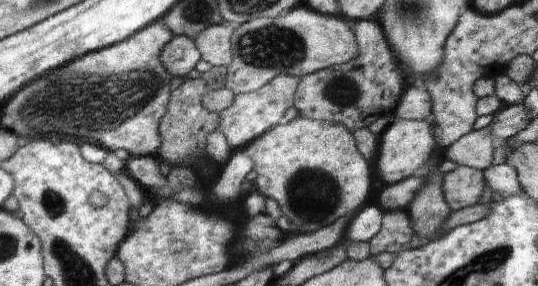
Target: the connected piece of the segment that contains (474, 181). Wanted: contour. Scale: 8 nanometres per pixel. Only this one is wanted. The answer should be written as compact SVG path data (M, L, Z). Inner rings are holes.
M458 165L455 170L444 173L441 188L451 212L476 205L483 195L486 183L484 171L473 167Z

